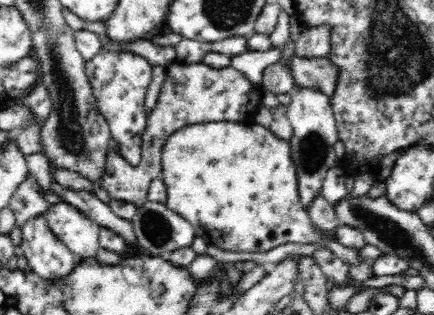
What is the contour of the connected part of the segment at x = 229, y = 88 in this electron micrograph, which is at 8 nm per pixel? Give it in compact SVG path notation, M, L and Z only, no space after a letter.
M204 62L184 65L172 63L166 67L166 79L162 83L159 99L148 113L146 125L139 137L141 158L136 166L128 163L122 155L108 149L106 175L102 188L111 199L130 201L140 207L147 201L147 191L153 179L161 177L161 147L163 141L178 128L189 123L208 123L230 120L248 122L248 115L262 106L261 85L255 84L244 74L230 65L212 67Z

